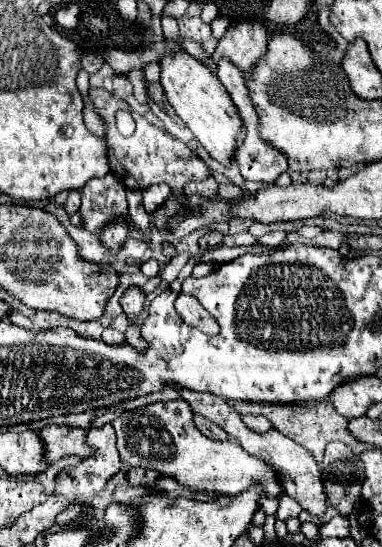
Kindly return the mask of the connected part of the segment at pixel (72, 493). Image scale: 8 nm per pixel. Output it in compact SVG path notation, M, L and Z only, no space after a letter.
M105 424L103 428L91 428L87 434L87 446L93 448L93 454L87 456L85 460L81 460L75 468L63 470L59 472L59 476L55 478L55 496L65 496L67 500L71 500L71 504L57 514L55 522L59 526L71 526L77 530L87 528L87 522L93 518L93 506L91 500L95 496L99 496L107 484L109 478L113 478L119 470L121 470L121 460L119 460L119 452L115 448L115 432L111 428L111 424Z

